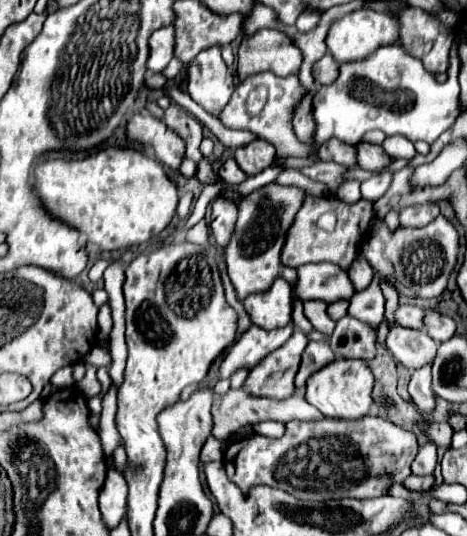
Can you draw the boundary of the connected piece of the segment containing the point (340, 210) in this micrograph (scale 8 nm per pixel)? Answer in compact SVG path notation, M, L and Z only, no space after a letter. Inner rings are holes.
M307 194L305 200L303 200L303 206L295 214L295 222L287 230L287 238L285 238L285 244L283 244L283 250L281 250L281 264L297 268L297 266L303 266L303 264L309 264L309 262L331 262L331 264L337 264L341 270L347 272L349 266L353 264L353 260L359 254L361 230L363 230L363 240L365 240L373 216L375 216L373 214L373 202L369 202L369 200L361 198L355 204L347 204L347 202L341 202L337 196L319 198L319 196ZM329 208L337 212L337 226L331 234L325 232L325 230L319 230L315 226L321 212L327 212Z

